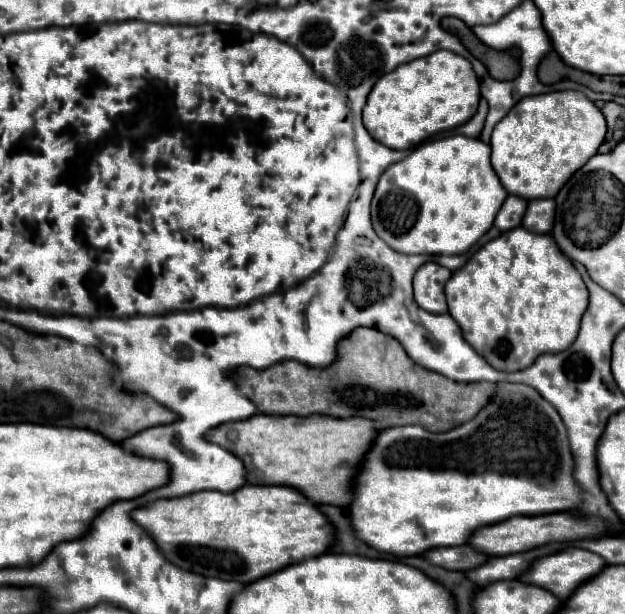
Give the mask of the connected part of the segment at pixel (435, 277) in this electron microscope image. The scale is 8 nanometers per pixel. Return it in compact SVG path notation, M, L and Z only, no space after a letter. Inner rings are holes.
M424 263L414 275L414 299L428 313L446 313L444 283L452 271L438 263Z

